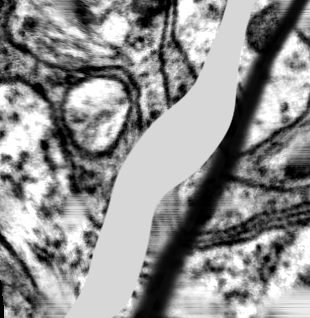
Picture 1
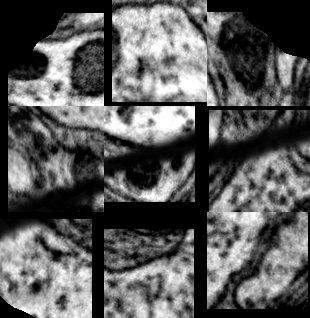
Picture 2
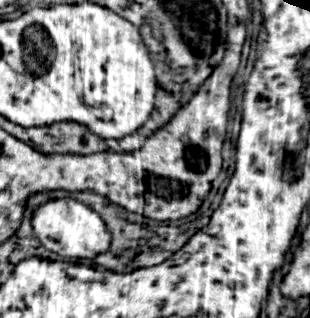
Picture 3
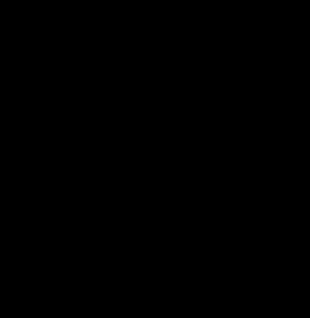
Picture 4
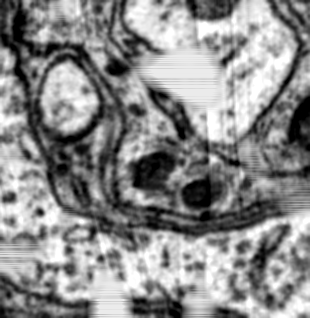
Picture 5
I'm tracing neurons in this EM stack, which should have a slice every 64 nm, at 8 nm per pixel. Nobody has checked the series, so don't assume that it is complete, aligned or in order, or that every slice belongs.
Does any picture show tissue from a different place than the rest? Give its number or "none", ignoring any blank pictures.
none

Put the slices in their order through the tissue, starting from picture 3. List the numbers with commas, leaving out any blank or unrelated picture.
3, 1, 5, 2

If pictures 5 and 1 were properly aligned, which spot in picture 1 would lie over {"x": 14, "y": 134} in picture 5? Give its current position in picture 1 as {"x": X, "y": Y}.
{"x": 39, "y": 134}

